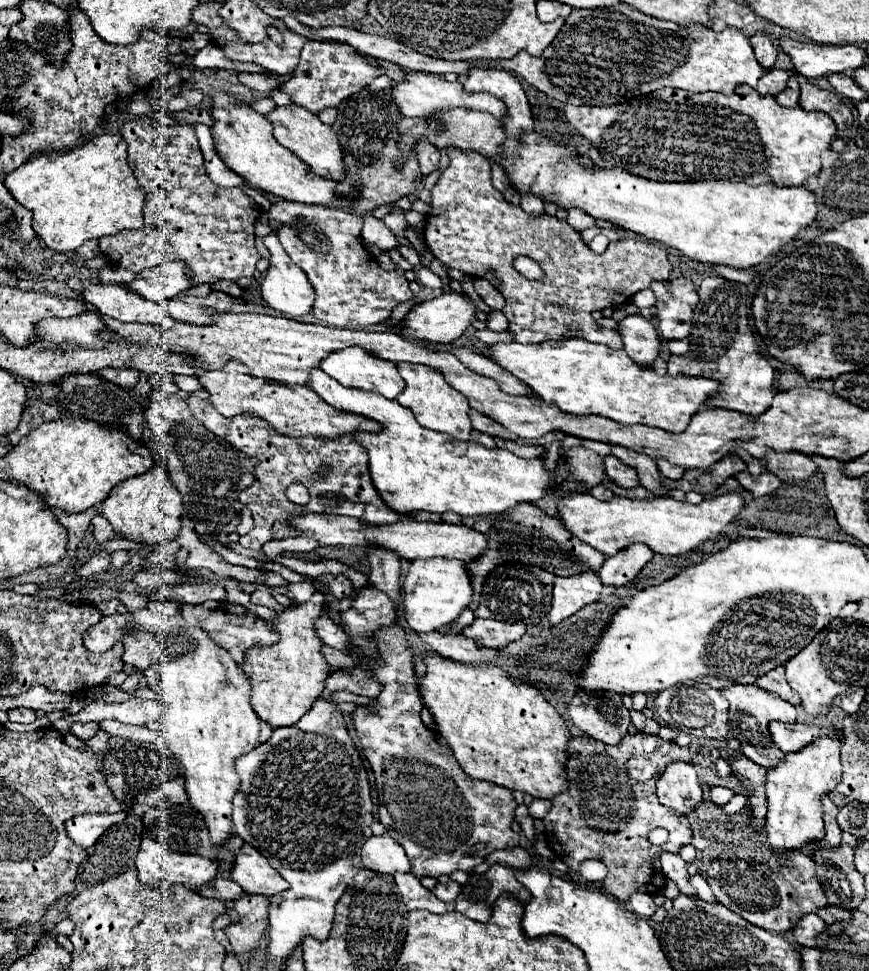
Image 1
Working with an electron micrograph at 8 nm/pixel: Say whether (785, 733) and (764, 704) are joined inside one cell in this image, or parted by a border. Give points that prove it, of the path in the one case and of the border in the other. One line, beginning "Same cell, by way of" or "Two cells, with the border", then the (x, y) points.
Two cells, with the border (785, 753), (782, 752), (782, 750), (780, 750), (771, 741), (771, 736), (768, 732), (768, 724), (773, 721), (787, 723), (797, 721)

